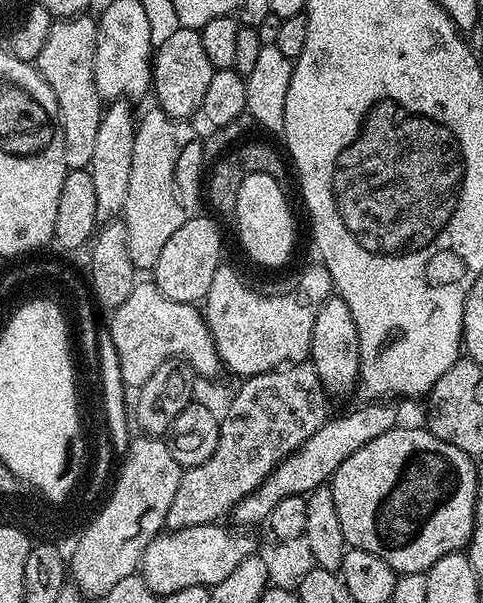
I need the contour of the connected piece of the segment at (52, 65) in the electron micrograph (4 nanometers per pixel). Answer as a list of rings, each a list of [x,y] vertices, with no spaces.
[[[89,16],[56,20],[52,24],[49,39],[45,39],[45,47],[41,47],[41,55],[37,55],[33,62],[57,99],[59,118],[63,121],[65,163],[68,169],[86,169],[90,166],[97,140],[97,127],[101,127],[105,112],[104,98],[99,96],[93,79],[99,27],[96,18]]]

